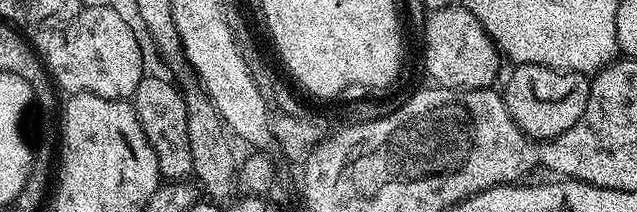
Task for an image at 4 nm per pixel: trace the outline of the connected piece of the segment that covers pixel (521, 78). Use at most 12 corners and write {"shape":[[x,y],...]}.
{"shape":[[516,65],[502,96],[528,137],[582,119],[592,90],[570,69]]}

